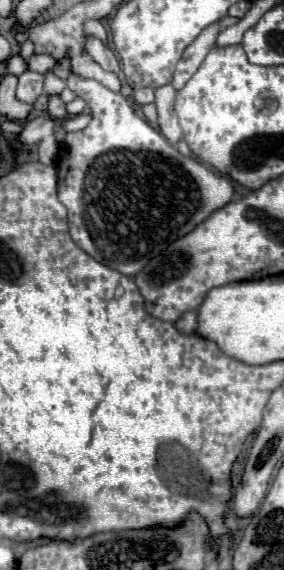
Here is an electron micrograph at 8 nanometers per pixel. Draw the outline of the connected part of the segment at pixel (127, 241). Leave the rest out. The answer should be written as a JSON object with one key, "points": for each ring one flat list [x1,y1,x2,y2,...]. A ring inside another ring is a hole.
{"points":[[70,74,66,82,68,88,88,104,92,114,92,120,84,130,66,134,56,156,58,198,68,210,70,236,86,254,90,254,100,264,110,266,120,274,132,276,142,270,150,258,166,250,168,244,192,232,200,222,208,220,212,212,224,208,234,196,234,186,228,176,210,170,206,164,192,156,182,156,164,138,164,134,154,130,142,116,134,112,134,108,122,94,108,90,96,80,80,78,78,74],[104,238,114,250,112,256,108,256,108,252,104,254,104,248,98,246,98,242,104,244]]}

